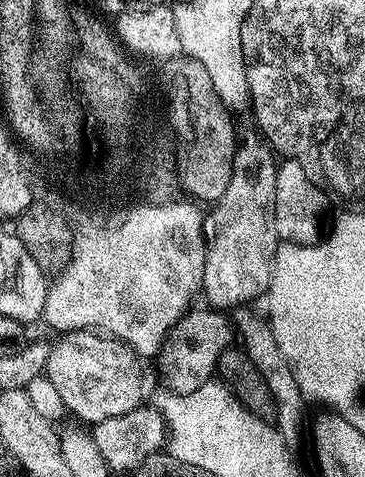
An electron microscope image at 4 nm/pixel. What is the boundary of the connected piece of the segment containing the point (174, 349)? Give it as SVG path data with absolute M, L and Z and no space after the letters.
M213 308L205 310L190 309L173 327L161 346L161 353L156 355L155 363L161 369L165 382L174 394L195 392L204 382L214 377L217 361L224 350L230 349L235 330L230 319L224 313Z

